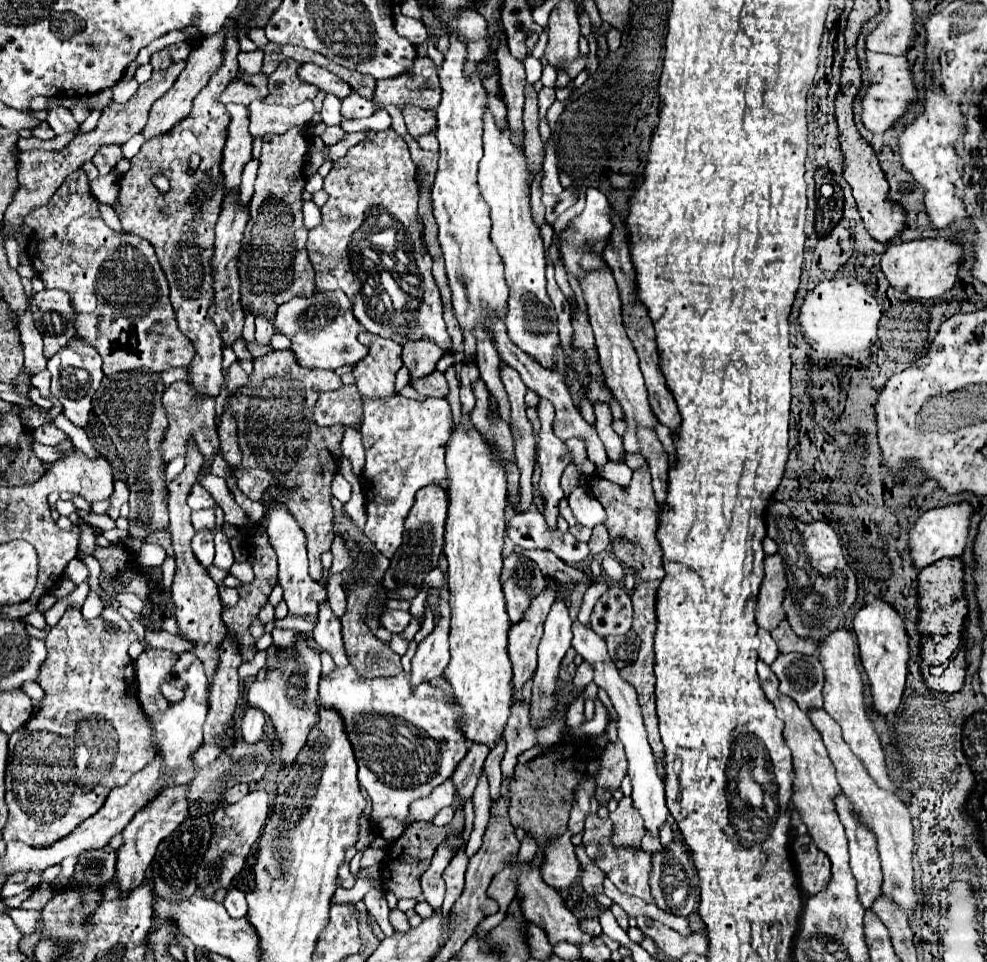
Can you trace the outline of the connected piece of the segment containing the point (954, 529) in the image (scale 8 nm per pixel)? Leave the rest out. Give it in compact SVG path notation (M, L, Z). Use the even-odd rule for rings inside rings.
M950 504L944 508L934 508L924 512L916 524L910 528L908 534L908 550L912 558L912 566L916 570L934 564L942 558L956 558L962 554L966 540L968 540L968 526L970 526L970 504Z

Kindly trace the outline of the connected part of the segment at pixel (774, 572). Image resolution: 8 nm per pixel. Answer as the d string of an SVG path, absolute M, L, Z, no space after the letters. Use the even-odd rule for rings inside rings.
M778 554L766 556L764 568L766 572L770 572L770 576L766 576L760 586L756 622L760 628L772 632L786 618L784 608L782 608L784 592L786 592L786 572L784 572L782 558Z

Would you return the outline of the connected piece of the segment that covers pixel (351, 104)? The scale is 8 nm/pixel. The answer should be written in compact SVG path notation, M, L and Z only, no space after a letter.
M356 92L342 100L342 116L348 118L348 120L350 120L350 118L368 118L368 116L372 116L374 112L376 112L374 104L372 104L370 100L362 98L362 96L356 94Z

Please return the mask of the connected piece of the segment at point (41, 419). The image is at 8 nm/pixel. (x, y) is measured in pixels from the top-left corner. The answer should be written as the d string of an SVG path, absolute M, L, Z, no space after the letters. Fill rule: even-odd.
M57 399L49 412L39 412L32 408L26 408L21 412L20 417L24 426L36 429L46 423L51 423L62 412L63 406Z

